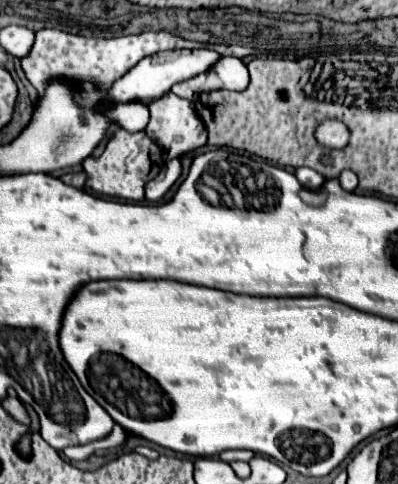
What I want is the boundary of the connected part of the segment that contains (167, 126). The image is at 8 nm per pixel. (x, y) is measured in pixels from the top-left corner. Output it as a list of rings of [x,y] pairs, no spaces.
[[[168,95],[168,97],[162,97],[158,101],[154,101],[154,105],[150,107],[150,123],[146,127],[148,135],[154,137],[154,141],[158,145],[162,145],[168,153],[168,157],[180,157],[182,153],[188,153],[188,151],[194,151],[202,145],[206,145],[208,141],[208,131],[200,119],[200,115],[196,113],[194,105],[186,99],[180,99],[176,95]]]

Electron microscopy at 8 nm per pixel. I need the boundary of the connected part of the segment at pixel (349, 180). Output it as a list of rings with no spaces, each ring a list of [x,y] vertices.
[[[344,169],[338,179],[340,179],[340,185],[342,185],[346,191],[354,191],[354,189],[358,187],[358,177],[356,177],[356,173],[350,171],[350,169]]]

